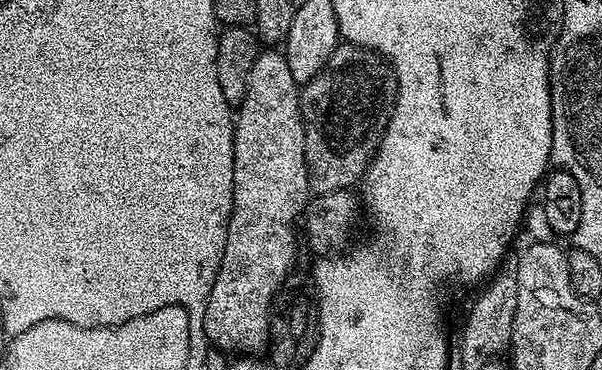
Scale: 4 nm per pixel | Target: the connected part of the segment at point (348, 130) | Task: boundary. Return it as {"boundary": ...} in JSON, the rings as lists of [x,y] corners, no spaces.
{"boundary":[[[350,43],[339,44],[333,51],[331,62],[300,88],[299,110],[305,127],[305,163],[312,194],[332,193],[338,189],[350,190],[360,184],[363,174],[367,172],[367,164],[377,151],[389,123],[398,90],[395,70],[379,54],[362,45]]]}

